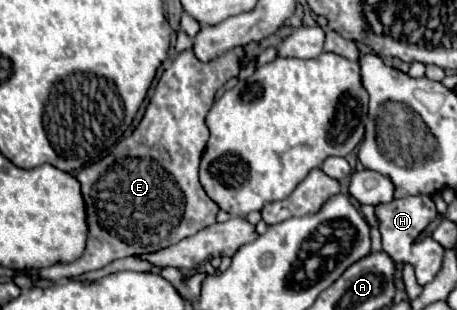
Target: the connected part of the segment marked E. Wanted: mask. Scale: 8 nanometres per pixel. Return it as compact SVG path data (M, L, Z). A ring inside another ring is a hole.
M234 48L232 52L226 52L224 56L202 64L196 60L192 50L184 50L178 54L168 70L158 80L158 86L146 106L146 112L136 126L136 130L126 136L122 142L116 144L116 148L102 160L86 166L76 174L78 182L82 184L82 194L86 202L88 212L88 244L82 254L72 264L54 264L50 268L36 270L34 274L38 278L60 282L70 276L78 276L88 270L98 270L110 264L116 258L136 256L136 254L148 254L156 252L160 248L172 246L180 242L182 238L188 238L196 234L198 230L210 226L216 222L216 214L220 206L206 194L204 186L200 184L198 170L200 170L200 158L208 142L208 128L204 124L206 114L210 112L214 104L216 92L234 76L238 76L238 62L242 58L242 48Z

